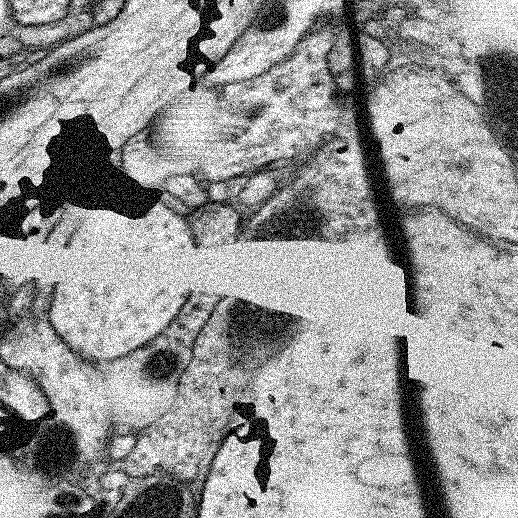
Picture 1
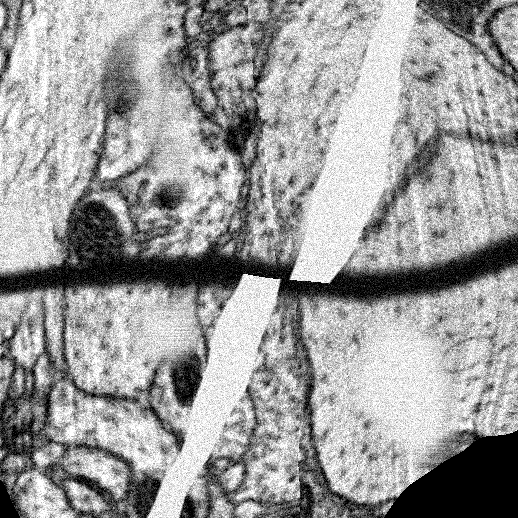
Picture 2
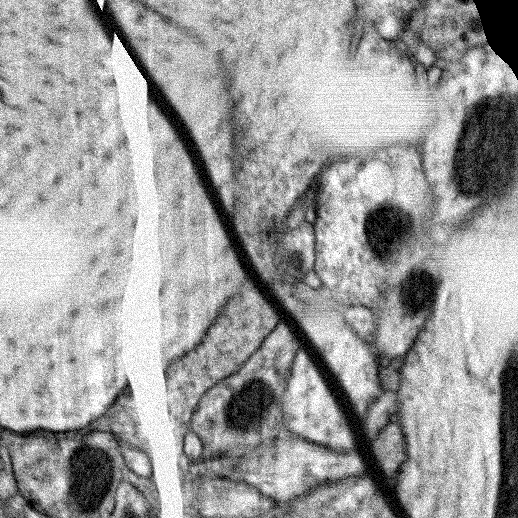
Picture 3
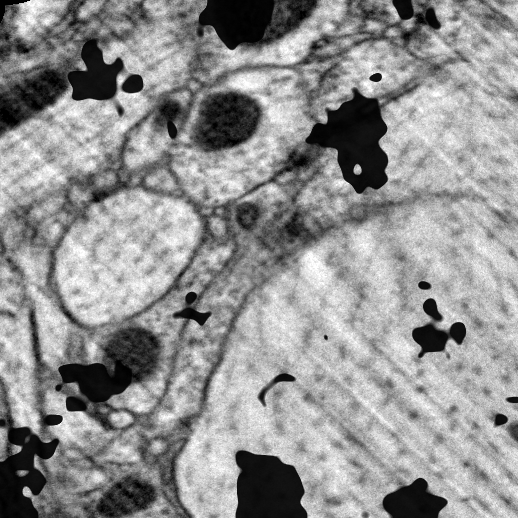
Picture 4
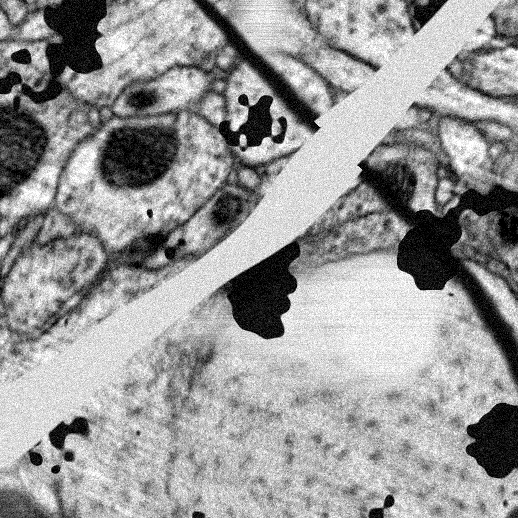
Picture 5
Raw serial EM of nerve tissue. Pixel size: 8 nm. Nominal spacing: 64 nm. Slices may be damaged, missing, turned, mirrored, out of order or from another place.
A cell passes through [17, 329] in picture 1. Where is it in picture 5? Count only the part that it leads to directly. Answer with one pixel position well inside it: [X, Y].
[291, 32]

